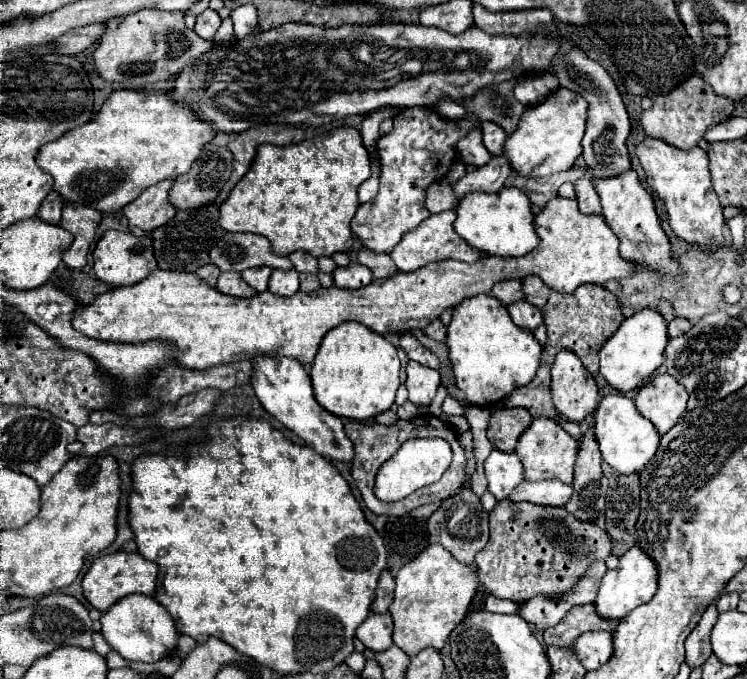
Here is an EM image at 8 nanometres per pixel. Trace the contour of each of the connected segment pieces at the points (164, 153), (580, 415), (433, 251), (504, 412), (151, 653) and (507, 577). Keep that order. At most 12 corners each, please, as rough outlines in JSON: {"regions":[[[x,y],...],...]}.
{"regions":[[[115,90],[37,164],[119,212],[215,130],[167,92]],[[571,350],[555,356],[549,388],[555,410],[583,422],[597,384]],[[455,212],[407,232],[391,260],[413,272],[439,260],[479,260],[453,230]],[[523,408],[491,414],[489,440],[515,452],[517,438],[531,424]],[[131,594],[101,616],[129,662],[159,662],[179,630],[153,596]],[[497,502],[479,582],[527,602],[611,554],[565,508]]]}

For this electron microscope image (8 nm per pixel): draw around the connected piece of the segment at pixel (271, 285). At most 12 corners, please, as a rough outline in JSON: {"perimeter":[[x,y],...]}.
{"perimeter":[[273,270],[267,290],[281,298],[299,290],[297,270]]}

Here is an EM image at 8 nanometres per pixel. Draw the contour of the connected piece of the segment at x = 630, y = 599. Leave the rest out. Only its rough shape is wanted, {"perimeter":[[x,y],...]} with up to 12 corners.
{"perimeter":[[633,546],[607,570],[593,602],[605,620],[647,604],[655,562]]}

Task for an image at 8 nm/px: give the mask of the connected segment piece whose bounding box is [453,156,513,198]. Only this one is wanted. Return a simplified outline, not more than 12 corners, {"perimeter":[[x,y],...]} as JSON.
{"perimeter":[[505,156],[463,176],[457,198],[469,192],[499,192],[513,170]]}

